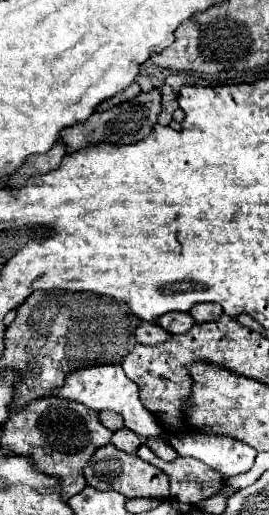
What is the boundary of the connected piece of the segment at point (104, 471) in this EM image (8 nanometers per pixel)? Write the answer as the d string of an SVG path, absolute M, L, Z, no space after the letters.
M113 444L101 446L83 468L85 480L95 490L115 490L123 494L125 498L169 498L169 478L163 474L163 470L143 462L137 454L127 454L117 450Z

